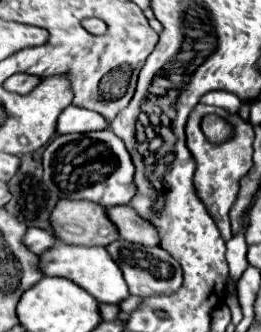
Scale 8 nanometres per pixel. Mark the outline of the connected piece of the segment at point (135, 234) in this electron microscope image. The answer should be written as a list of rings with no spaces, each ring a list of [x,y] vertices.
[[[114,206],[108,210],[108,216],[118,226],[120,238],[134,244],[142,244],[142,246],[160,246],[158,230],[146,218],[138,216],[134,208]]]

